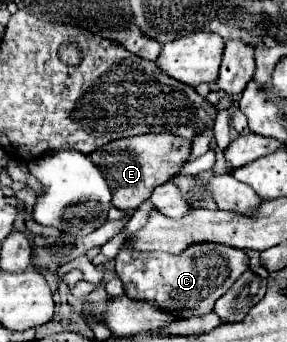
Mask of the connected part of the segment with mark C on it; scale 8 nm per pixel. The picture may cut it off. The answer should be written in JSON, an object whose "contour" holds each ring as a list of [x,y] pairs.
{"contour":[[[124,244],[120,254],[116,256],[116,276],[124,282],[126,294],[134,300],[144,300],[148,304],[164,308],[164,312],[172,312],[176,318],[190,318],[190,316],[204,316],[212,312],[214,302],[248,270],[248,256],[244,250],[236,250],[222,244],[194,244],[180,256],[160,254],[160,252],[136,252]]]}

